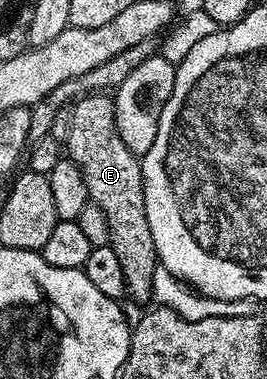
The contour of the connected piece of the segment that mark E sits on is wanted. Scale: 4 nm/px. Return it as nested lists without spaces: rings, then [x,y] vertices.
[[[86,94],[70,108],[72,126],[64,142],[65,155],[80,166],[84,183],[88,185],[90,203],[104,210],[110,227],[110,243],[124,269],[126,296],[138,304],[152,300],[152,274],[160,266],[152,230],[148,230],[148,214],[144,210],[144,178],[139,157],[124,146],[116,130],[114,97],[110,94]]]

